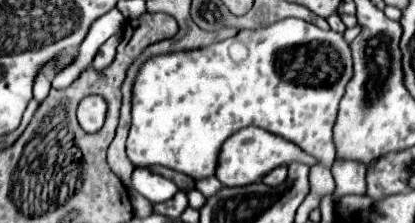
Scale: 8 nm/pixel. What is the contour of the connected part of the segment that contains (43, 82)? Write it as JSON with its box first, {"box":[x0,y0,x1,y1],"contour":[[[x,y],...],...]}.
{"box":[32,73,50,103],"contour":[[[38,73],[36,79],[34,79],[34,85],[32,85],[32,91],[34,91],[34,99],[40,103],[44,101],[44,97],[48,95],[50,91],[50,79],[44,75],[44,73]]]}

